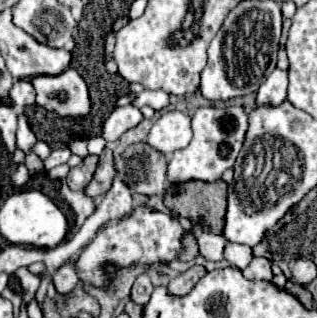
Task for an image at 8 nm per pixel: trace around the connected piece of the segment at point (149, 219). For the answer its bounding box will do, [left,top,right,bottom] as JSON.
[51,207,185,293]

